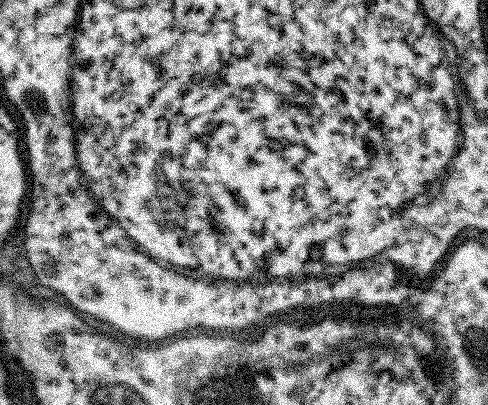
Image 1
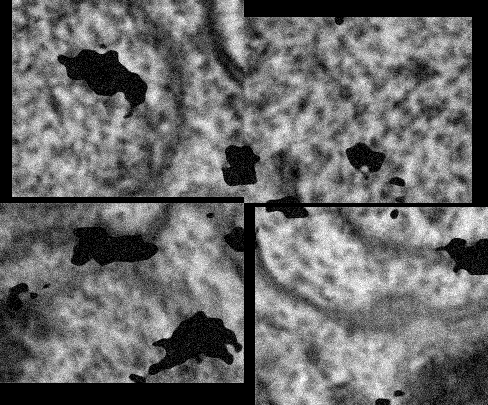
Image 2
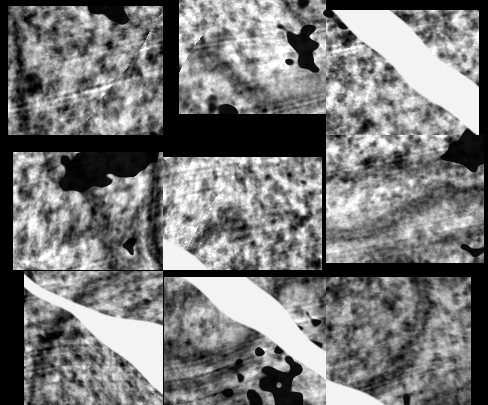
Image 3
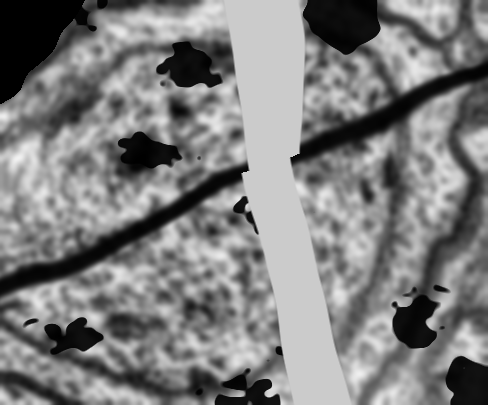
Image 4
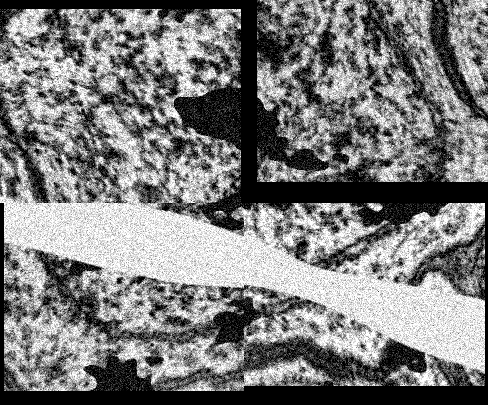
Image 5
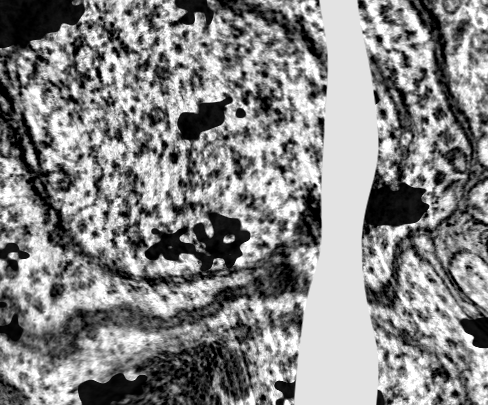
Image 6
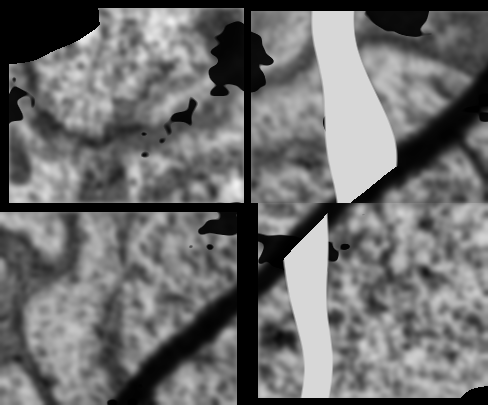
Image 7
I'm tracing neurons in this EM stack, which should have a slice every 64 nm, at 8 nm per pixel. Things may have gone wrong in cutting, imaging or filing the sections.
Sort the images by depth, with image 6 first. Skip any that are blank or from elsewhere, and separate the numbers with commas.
6, 2, 3, 1, 7, 5, 4

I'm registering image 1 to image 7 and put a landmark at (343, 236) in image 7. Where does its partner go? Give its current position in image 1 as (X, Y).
(210, 122)

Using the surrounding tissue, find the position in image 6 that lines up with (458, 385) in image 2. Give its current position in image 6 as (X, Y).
(180, 394)

